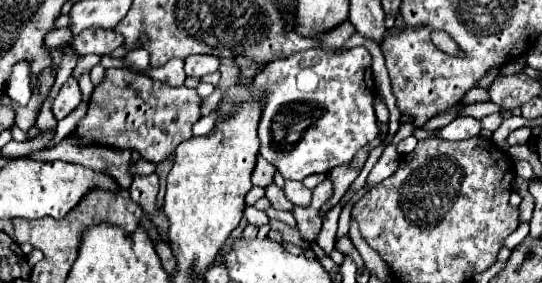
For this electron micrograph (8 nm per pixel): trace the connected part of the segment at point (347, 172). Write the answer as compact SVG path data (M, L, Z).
M342 164L340 168L334 168L334 170L328 174L330 180L332 180L332 184L334 184L334 196L332 196L332 200L328 200L328 204L322 208L322 214L326 214L328 210L332 210L332 208L342 200L342 196L348 192L350 184L358 178L358 174L360 174L360 168L352 168L352 164Z

